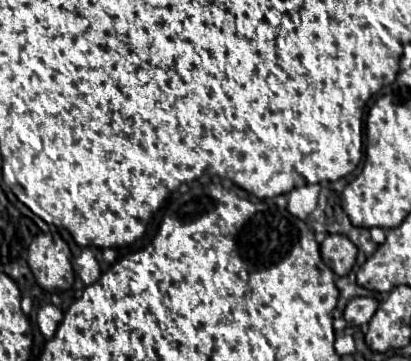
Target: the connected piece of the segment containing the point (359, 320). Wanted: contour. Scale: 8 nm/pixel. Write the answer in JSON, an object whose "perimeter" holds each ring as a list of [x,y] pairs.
{"perimeter":[[[353,298],[345,306],[343,318],[349,326],[363,326],[371,320],[375,310],[377,310],[377,302],[373,298]]]}

